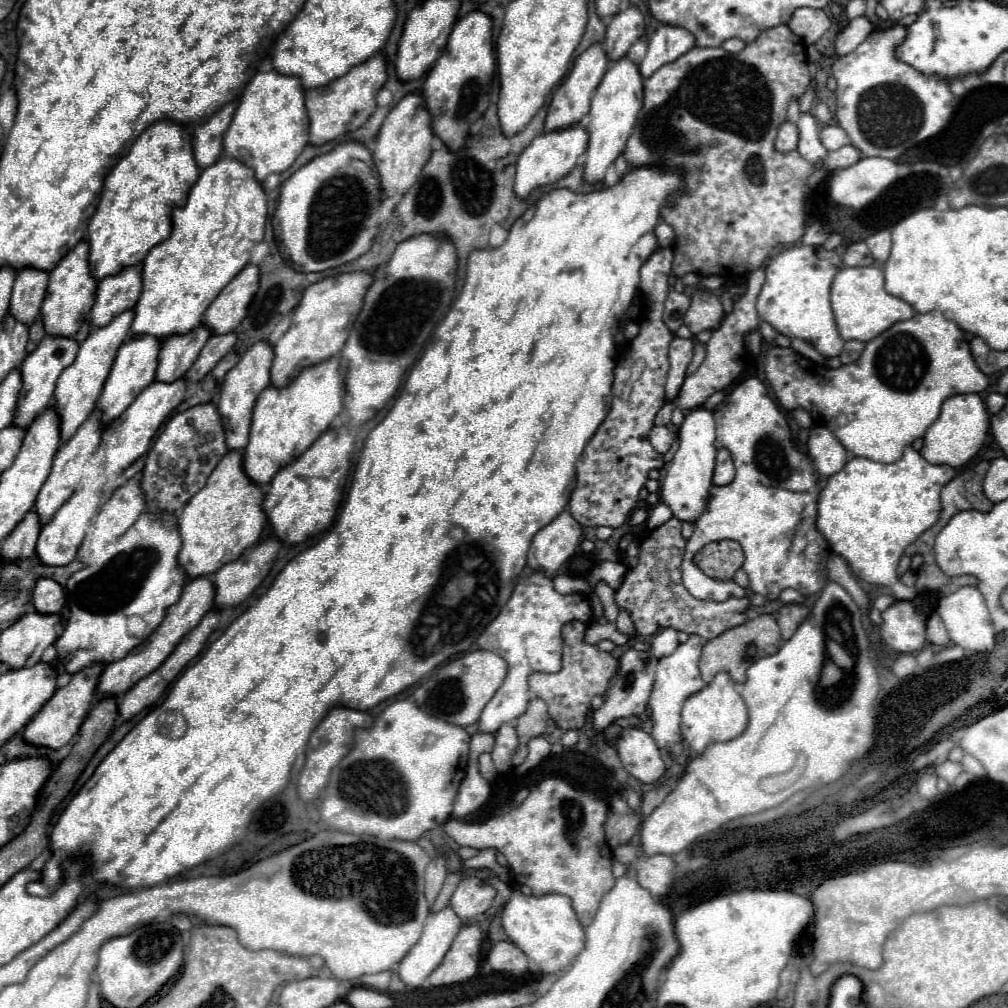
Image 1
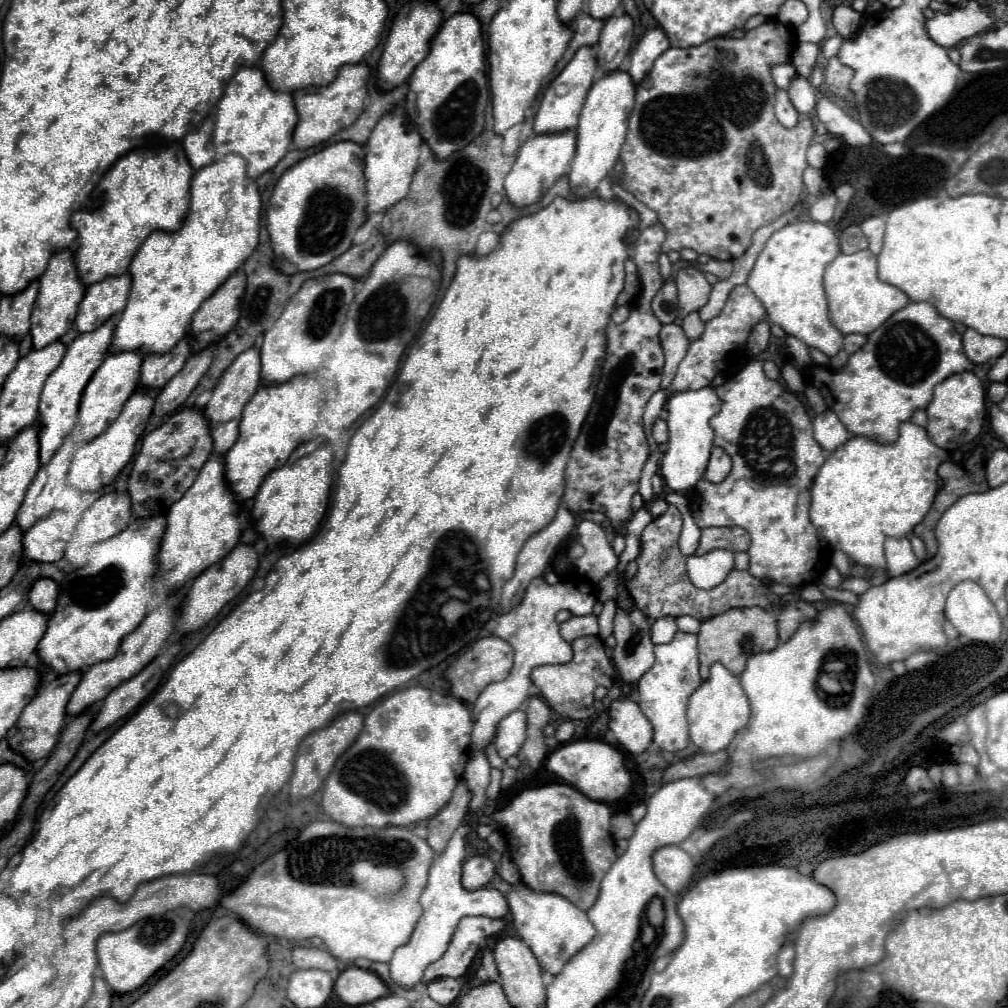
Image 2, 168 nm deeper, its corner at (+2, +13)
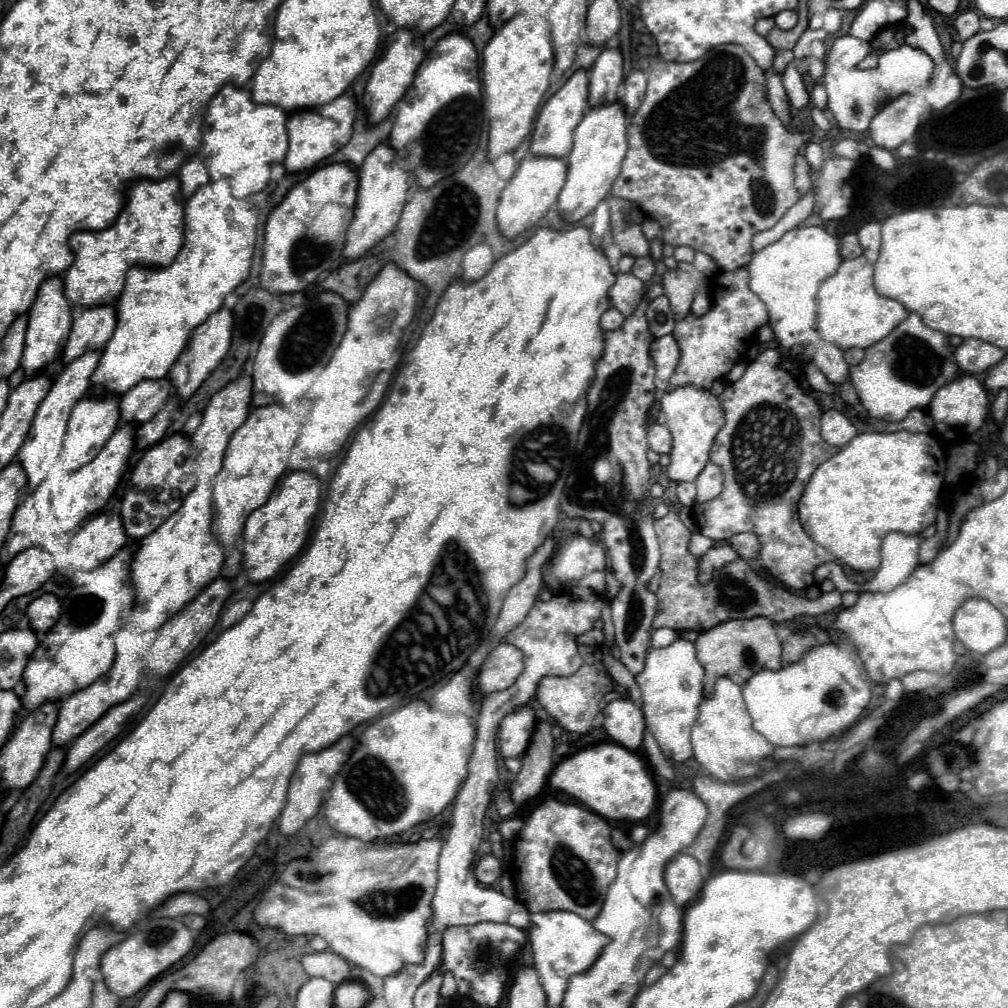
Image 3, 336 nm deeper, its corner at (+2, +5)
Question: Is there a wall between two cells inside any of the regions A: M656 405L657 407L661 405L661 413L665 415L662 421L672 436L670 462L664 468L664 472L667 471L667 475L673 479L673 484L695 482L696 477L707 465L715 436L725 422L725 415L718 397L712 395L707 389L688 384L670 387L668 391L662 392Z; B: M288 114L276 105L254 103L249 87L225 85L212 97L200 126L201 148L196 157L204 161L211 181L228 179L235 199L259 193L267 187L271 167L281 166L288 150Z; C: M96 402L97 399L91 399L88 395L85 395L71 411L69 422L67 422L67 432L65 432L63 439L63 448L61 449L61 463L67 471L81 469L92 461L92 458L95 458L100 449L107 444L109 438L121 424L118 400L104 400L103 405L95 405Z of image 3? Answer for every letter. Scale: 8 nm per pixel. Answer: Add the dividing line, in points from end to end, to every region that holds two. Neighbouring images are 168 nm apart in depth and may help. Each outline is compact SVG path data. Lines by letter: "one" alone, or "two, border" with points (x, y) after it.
A: one
B: one
C: one

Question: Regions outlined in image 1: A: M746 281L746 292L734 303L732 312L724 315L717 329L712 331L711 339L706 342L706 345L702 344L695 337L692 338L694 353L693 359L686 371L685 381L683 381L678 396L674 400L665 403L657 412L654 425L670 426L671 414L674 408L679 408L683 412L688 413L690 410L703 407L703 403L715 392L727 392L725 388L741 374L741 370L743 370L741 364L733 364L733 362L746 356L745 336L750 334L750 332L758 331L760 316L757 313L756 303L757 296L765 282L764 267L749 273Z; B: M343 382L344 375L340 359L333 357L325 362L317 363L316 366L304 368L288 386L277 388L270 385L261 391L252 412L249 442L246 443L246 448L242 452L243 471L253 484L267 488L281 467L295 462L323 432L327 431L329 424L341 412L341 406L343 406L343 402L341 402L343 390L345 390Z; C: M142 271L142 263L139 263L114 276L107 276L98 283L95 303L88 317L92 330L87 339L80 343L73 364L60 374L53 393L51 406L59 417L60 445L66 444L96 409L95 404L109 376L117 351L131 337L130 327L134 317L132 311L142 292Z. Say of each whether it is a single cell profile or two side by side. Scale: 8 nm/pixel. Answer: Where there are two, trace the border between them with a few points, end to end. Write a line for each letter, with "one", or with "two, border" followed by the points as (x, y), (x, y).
A: two, border (706, 345), (702, 362), (697, 369), (686, 375)
B: one
C: two, border (132, 310), (126, 309), (122, 311), (104, 326), (92, 327)

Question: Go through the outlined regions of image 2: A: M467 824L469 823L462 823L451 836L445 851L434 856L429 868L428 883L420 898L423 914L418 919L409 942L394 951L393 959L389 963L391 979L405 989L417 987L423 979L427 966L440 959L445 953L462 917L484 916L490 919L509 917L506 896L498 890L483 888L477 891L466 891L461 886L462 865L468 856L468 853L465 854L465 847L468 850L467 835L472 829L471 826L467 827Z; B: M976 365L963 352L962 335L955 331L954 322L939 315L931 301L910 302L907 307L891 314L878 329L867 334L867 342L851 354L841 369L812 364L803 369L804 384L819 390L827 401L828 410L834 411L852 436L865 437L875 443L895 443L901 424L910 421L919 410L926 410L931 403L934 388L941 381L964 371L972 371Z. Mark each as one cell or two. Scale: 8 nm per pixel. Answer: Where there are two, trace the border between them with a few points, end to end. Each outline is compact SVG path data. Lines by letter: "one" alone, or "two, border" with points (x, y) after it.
A: one
B: one

